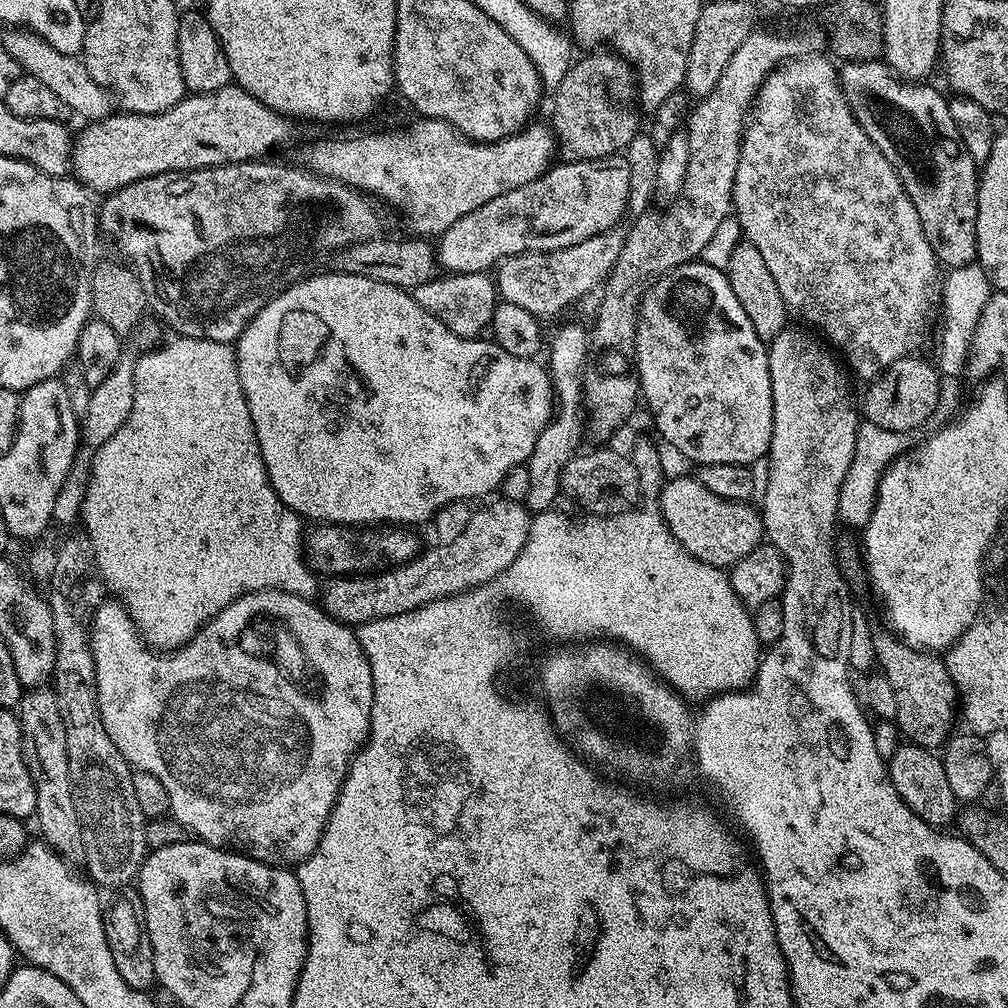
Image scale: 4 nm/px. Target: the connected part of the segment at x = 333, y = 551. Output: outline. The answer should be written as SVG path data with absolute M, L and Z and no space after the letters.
M320 524L307 533L306 555L317 573L332 572L333 577L349 574L368 574L391 562L404 564L413 560L421 551L420 540L415 531L404 526L380 526L375 530L357 530L352 526Z

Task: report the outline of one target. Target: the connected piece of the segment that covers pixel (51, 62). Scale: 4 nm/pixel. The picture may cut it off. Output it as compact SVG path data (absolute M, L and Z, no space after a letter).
M19 26L13 27L2 40L2 46L18 62L21 73L38 78L49 90L54 90L62 102L66 102L69 113L85 116L83 119L88 122L105 120L113 115L114 97L107 92L94 78L90 78L90 70L86 70L83 59L80 56L62 54L62 50L54 50L50 42L46 42L36 32L25 30Z

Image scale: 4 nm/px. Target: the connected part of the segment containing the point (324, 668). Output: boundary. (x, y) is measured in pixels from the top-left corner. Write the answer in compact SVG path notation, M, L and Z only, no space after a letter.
M273 591L248 592L242 598L230 602L230 606L226 606L206 625L206 627L201 628L200 633L198 633L189 644L185 644L184 647L175 650L153 650L145 644L143 636L141 636L140 631L136 629L136 624L130 618L130 614L125 610L123 604L115 598L108 598L97 608L92 618L91 645L94 666L96 667L96 701L100 707L102 722L106 726L106 734L110 734L114 746L118 746L122 758L126 758L133 769L154 774L154 778L158 778L162 782L162 786L166 786L166 794L170 800L171 815L178 823L188 828L191 835L195 837L197 841L210 844L214 848L223 848L230 852L239 852L241 856L248 856L252 860L257 860L263 864L271 864L273 866L298 866L305 858L312 854L312 851L318 846L318 842L322 838L324 827L328 824L332 808L336 805L336 800L340 796L340 790L344 787L344 779L348 777L348 773L352 767L352 760L355 758L357 752L364 747L368 738L368 732L372 728L372 701L374 700L374 686L376 683L372 681L370 662L362 650L360 639L358 639L355 631L353 631L349 625L339 624L332 616L327 616L325 614L324 609L320 607L319 603L313 602L311 599L302 596Z

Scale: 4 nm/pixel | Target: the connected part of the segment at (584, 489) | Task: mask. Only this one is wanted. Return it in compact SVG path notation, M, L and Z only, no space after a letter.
M596 446L593 452L584 450L570 458L560 475L560 490L565 497L568 495L577 500L588 514L596 518L617 516L619 512L637 507L642 500L640 476L635 464L612 446Z

